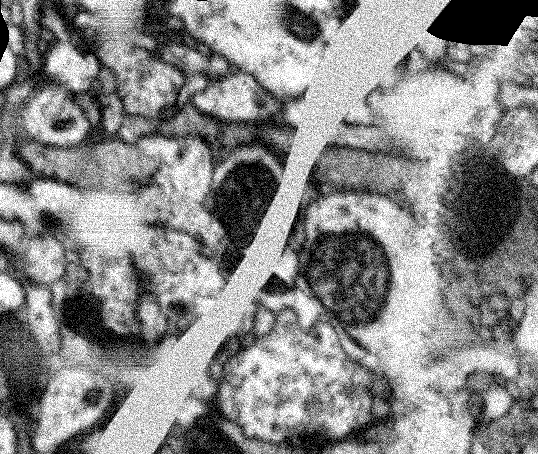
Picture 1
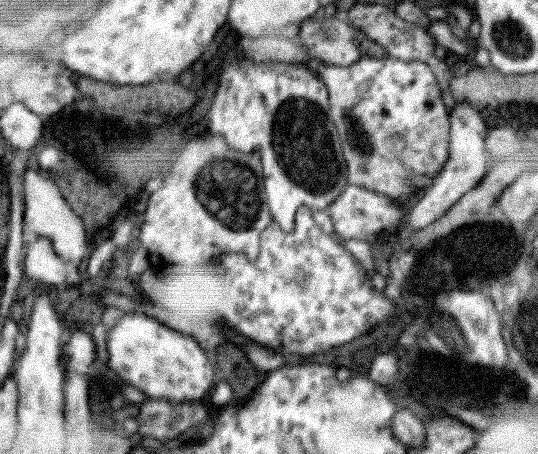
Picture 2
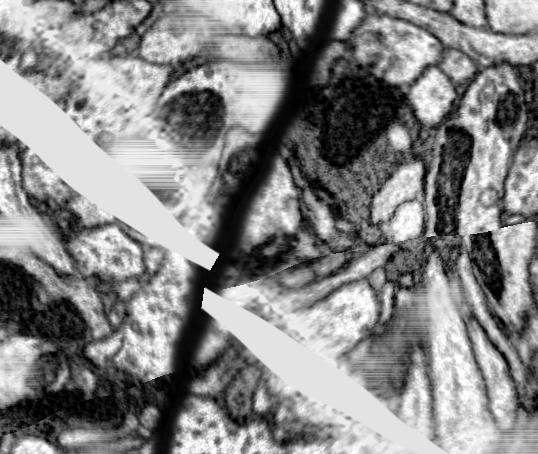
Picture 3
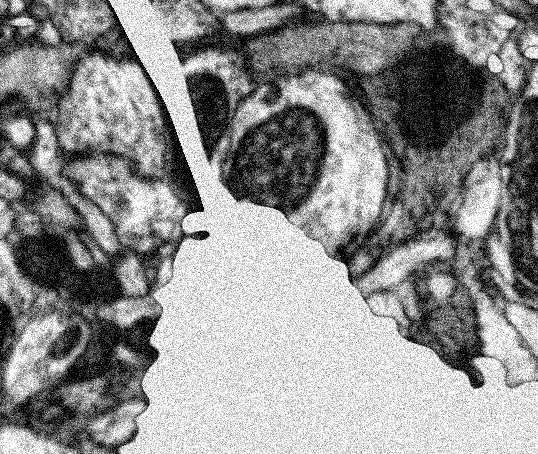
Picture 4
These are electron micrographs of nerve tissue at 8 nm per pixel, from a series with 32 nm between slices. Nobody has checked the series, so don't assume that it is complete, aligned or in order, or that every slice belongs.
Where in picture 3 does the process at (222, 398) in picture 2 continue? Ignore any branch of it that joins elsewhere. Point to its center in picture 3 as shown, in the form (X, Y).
(262, 402)

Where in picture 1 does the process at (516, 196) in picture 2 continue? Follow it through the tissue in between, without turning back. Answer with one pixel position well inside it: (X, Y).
(46, 265)

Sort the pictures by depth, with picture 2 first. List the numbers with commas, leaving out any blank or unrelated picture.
2, 3, 4, 1

